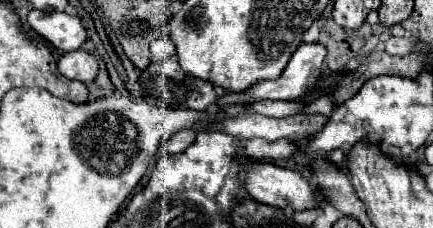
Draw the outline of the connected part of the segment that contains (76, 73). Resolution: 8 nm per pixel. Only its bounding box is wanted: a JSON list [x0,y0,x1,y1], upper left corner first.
[57,50,97,84]

